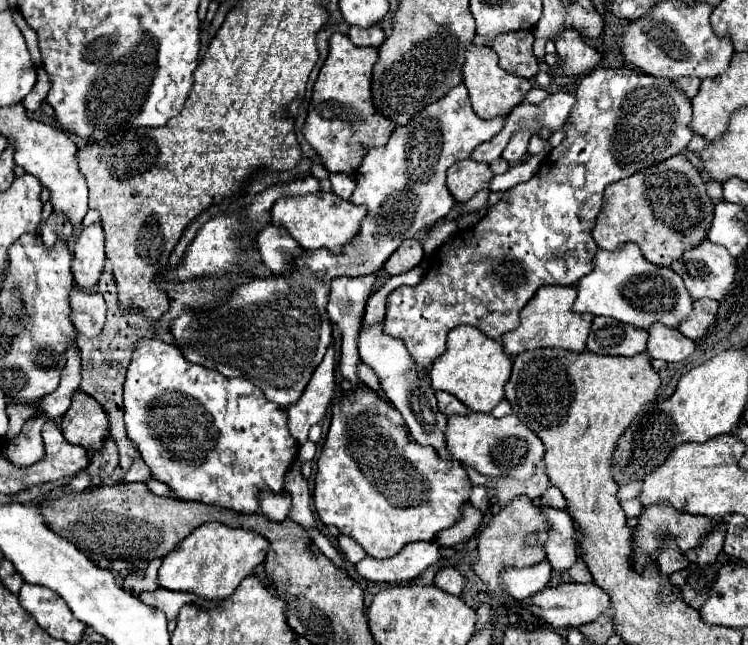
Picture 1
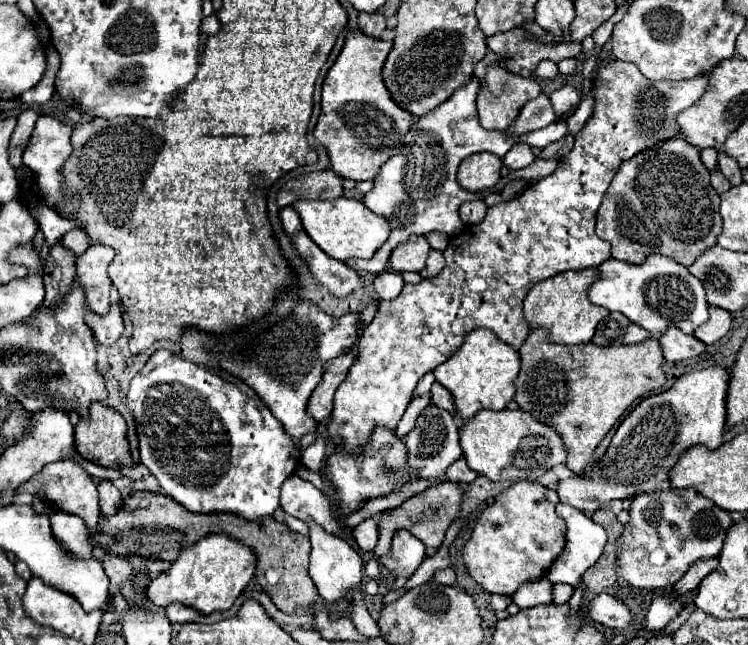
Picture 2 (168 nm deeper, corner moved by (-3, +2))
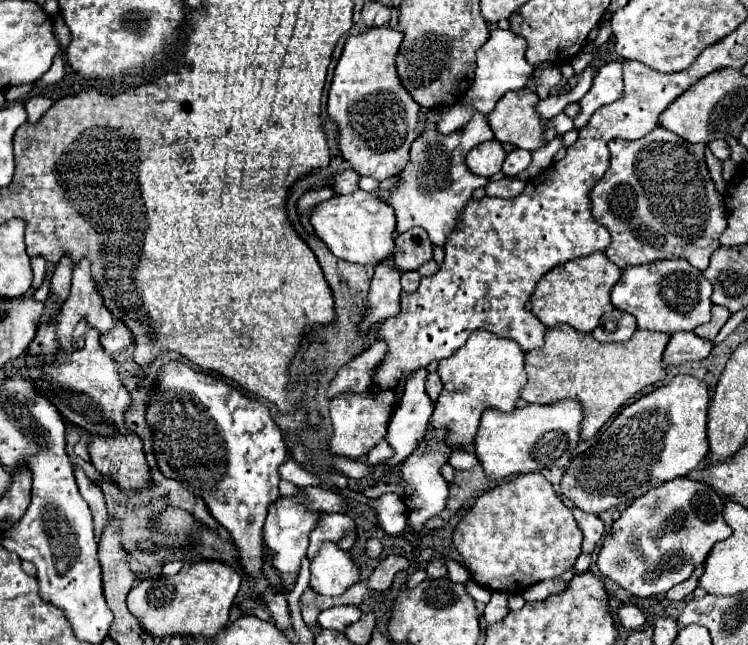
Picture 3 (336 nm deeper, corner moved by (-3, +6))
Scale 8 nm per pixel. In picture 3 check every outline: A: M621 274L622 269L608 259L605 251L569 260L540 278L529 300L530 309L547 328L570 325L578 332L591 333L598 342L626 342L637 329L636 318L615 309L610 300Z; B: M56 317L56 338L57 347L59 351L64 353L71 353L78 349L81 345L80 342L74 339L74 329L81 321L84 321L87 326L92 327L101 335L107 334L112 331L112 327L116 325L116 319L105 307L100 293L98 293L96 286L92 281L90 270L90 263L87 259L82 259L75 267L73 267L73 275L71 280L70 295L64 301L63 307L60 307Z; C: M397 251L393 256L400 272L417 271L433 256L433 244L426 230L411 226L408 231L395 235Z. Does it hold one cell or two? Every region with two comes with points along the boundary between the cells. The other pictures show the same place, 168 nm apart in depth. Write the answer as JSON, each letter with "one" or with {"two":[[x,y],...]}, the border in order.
{"A":{"two":[[614,309],[607,311],[601,317],[591,333]]},"B":"one","C":"one"}

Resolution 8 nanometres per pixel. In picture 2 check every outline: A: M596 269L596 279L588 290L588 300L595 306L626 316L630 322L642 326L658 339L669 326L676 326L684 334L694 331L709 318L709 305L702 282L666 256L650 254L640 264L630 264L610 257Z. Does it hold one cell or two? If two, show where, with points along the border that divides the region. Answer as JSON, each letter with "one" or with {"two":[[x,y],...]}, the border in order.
{"A":"one"}

